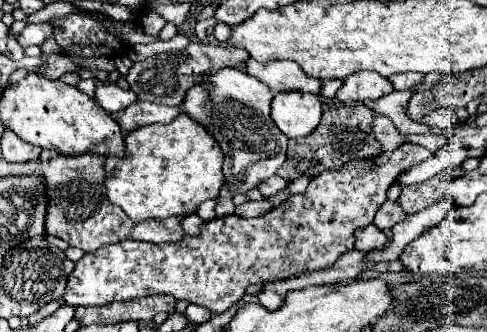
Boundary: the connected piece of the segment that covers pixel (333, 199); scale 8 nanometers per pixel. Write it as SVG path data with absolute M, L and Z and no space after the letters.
M403 144L399 148L395 148L393 152L381 152L379 156L375 158L363 158L361 162L347 162L347 166L341 166L339 170L325 170L323 174L315 176L311 182L309 182L309 188L303 192L303 194L295 194L295 196L289 196L283 204L275 206L273 210L269 210L267 214L263 216L257 216L257 218L241 218L241 216L223 216L223 218L213 218L209 222L203 222L201 226L201 232L197 236L189 236L185 234L183 242L163 242L159 246L151 246L149 242L135 242L135 240L123 240L123 242L117 242L117 244L109 244L109 246L103 246L99 248L97 252L91 252L91 254L85 254L77 264L75 264L75 270L71 272L69 280L67 280L67 288L65 288L65 302L69 306L105 306L109 302L115 302L115 300L121 300L121 302L127 302L127 300L133 300L133 298L141 298L141 296L151 296L151 294L171 294L175 298L183 298L187 302L193 302L193 304L199 304L199 306L205 306L209 308L213 314L219 314L223 310L227 310L233 302L237 302L243 294L245 294L245 288L251 286L251 284L265 284L265 282L275 282L275 280L285 280L285 278L291 278L291 276L299 276L299 274L307 274L307 272L315 272L315 270L323 270L327 266L333 266L341 254L353 250L353 244L355 244L355 236L353 232L359 228L359 226L367 226L373 222L373 216L377 212L377 208L385 202L385 192L387 188L405 172L409 170L411 166L415 164L421 164L423 160L431 158L433 152L429 152L427 148L423 146L417 146L417 144Z

